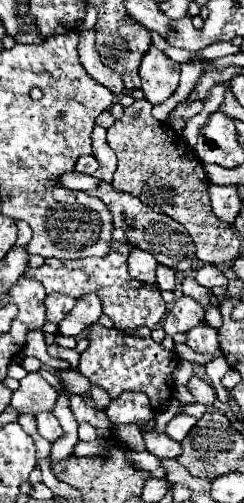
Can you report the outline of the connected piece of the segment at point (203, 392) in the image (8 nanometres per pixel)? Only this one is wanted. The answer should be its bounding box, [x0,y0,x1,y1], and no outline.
[187,377,217,407]

